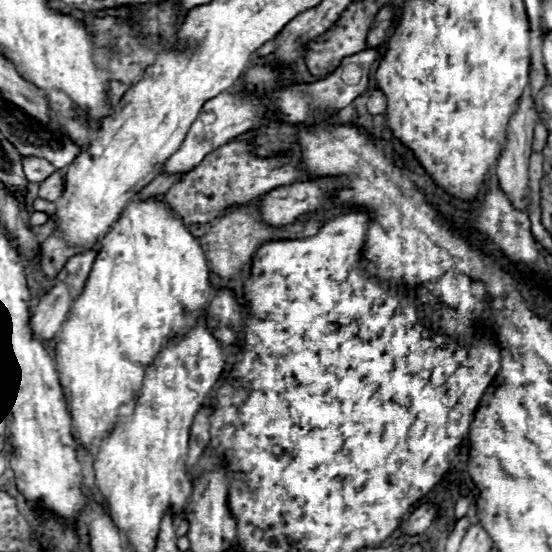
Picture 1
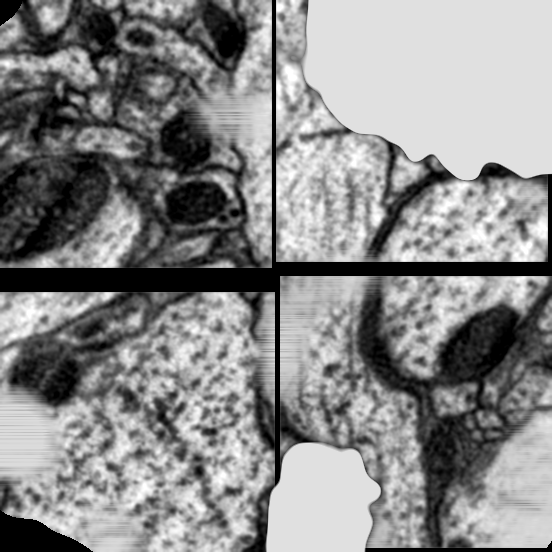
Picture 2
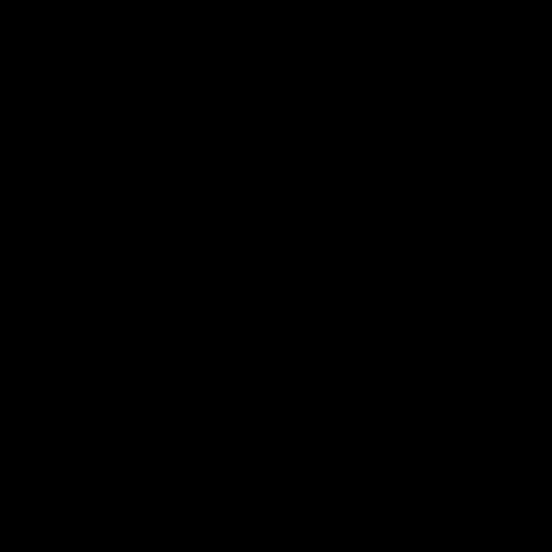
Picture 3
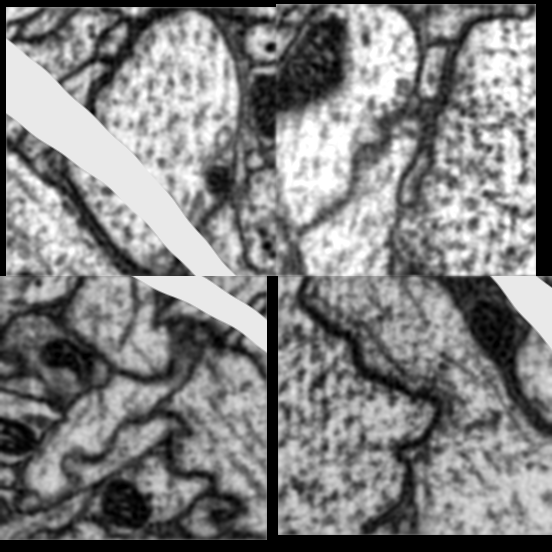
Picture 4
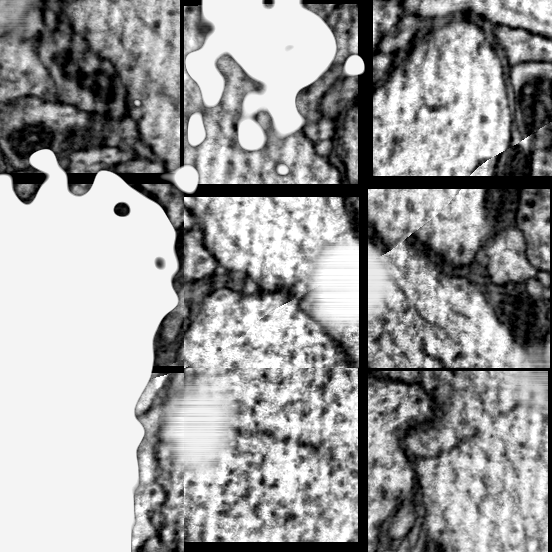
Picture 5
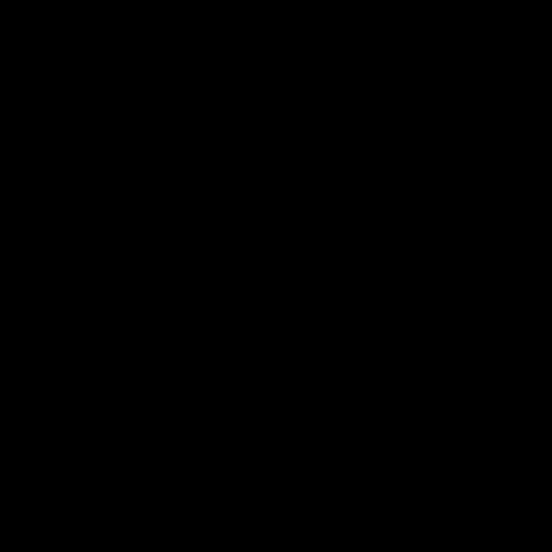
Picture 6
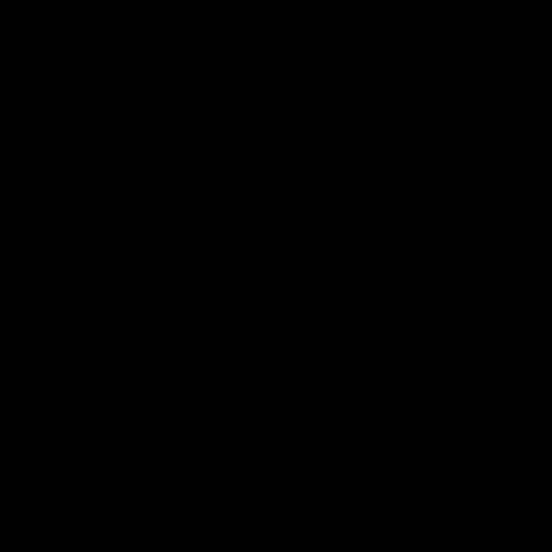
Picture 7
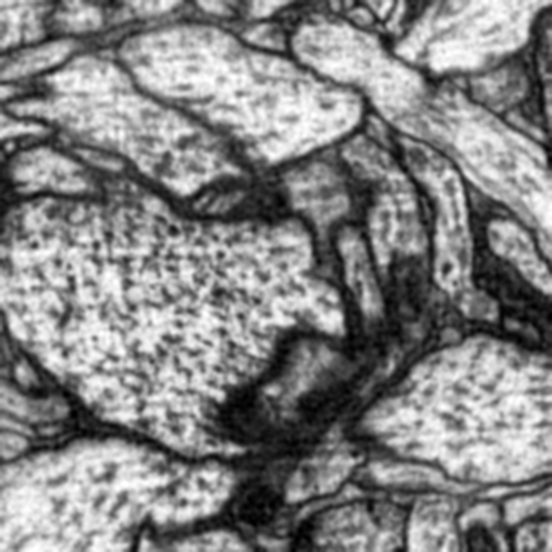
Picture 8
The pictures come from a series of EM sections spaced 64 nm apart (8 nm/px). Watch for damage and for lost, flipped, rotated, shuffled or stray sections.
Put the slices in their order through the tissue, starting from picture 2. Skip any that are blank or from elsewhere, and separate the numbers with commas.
2, 5, 4, 1, 8

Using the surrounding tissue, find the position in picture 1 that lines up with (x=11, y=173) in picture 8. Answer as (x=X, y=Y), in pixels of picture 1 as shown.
(x=212, y=537)

